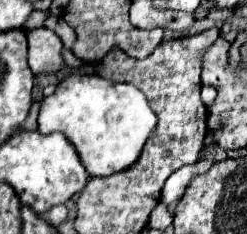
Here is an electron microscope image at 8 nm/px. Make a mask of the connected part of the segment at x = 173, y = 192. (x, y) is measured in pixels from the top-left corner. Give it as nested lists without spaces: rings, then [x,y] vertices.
[[[219,121],[219,127],[211,131],[213,143],[203,149],[203,159],[201,159],[201,161],[197,161],[195,165],[189,165],[189,167],[181,167],[179,171],[175,171],[175,175],[171,175],[171,177],[167,179],[167,183],[165,183],[165,187],[163,187],[163,193],[161,193],[161,203],[165,203],[165,205],[177,203],[177,201],[181,199],[181,195],[185,193],[187,185],[193,181],[193,177],[205,175],[205,173],[211,169],[211,165],[215,163],[215,157],[213,157],[213,147],[217,145],[217,143],[215,143],[215,133],[217,133],[219,129],[221,129],[221,121]]]

